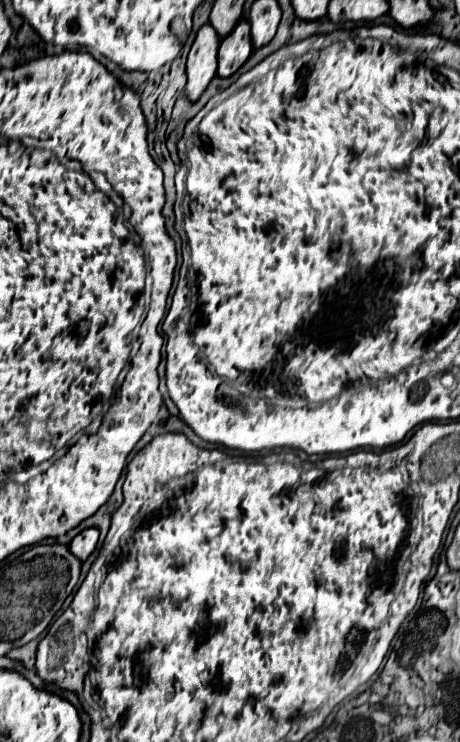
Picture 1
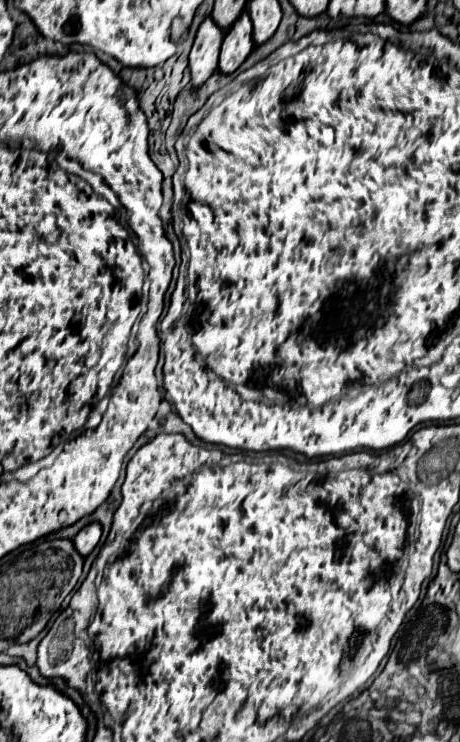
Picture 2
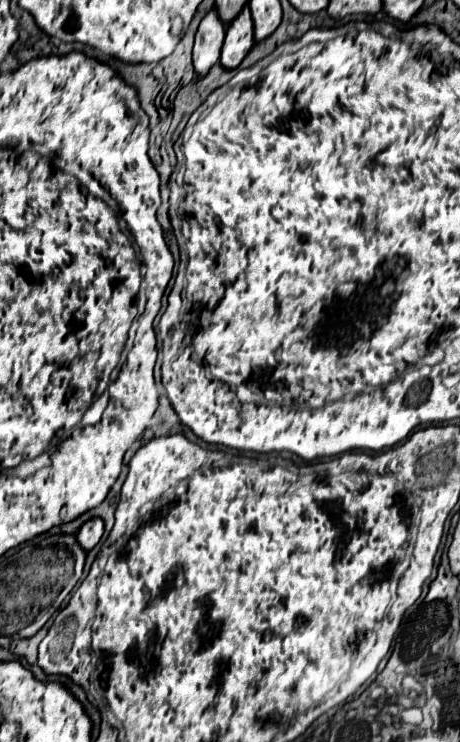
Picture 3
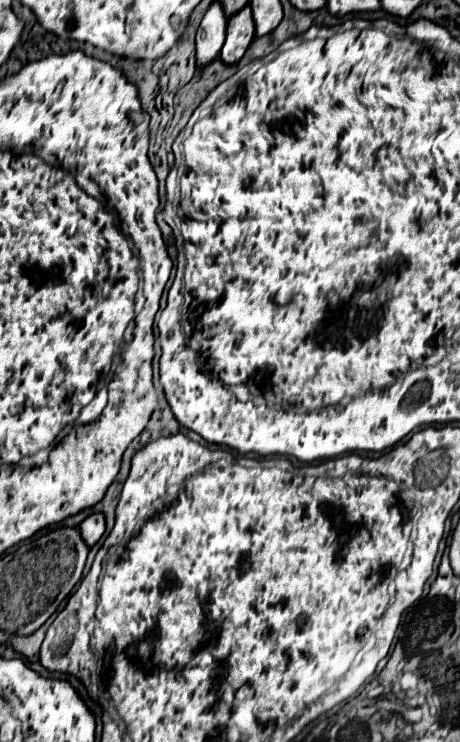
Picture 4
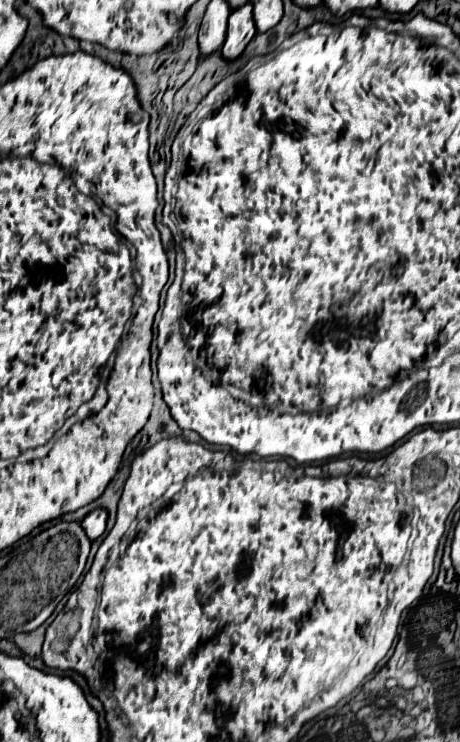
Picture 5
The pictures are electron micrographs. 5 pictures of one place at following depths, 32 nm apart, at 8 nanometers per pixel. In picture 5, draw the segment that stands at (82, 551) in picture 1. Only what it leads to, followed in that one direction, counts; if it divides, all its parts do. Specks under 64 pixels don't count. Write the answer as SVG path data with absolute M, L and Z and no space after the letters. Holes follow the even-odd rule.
M104 506L94 508L94 510L82 520L84 530L88 532L88 536L92 536L92 540L96 540L96 538L104 532L104 528L106 528L106 520L108 520L108 510L106 510Z

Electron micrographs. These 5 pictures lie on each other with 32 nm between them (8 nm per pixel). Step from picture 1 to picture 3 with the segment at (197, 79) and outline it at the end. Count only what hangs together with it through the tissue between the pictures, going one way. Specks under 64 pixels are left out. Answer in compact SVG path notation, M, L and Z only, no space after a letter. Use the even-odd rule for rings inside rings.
M212 8L198 26L194 42L194 70L198 76L204 76L212 64L220 58L220 48L224 44L226 26L216 8Z

